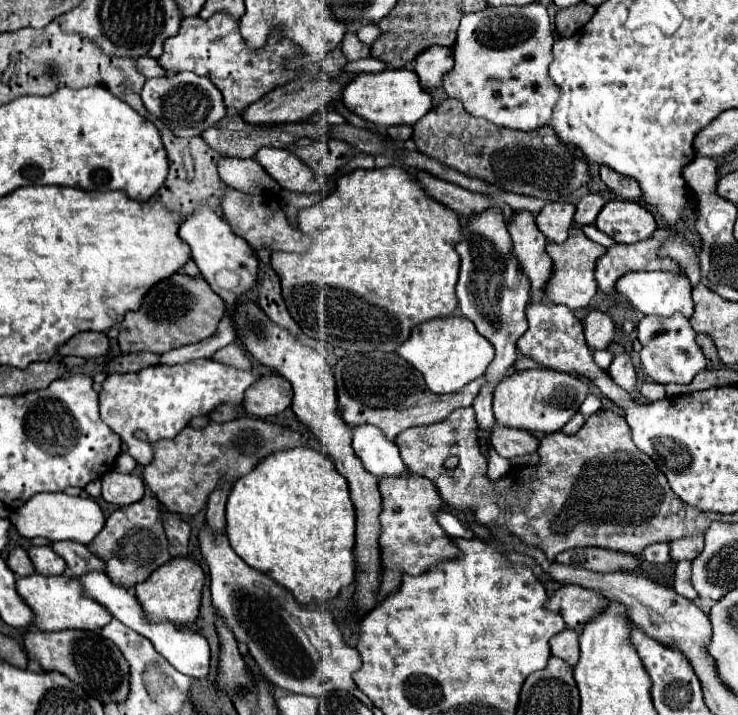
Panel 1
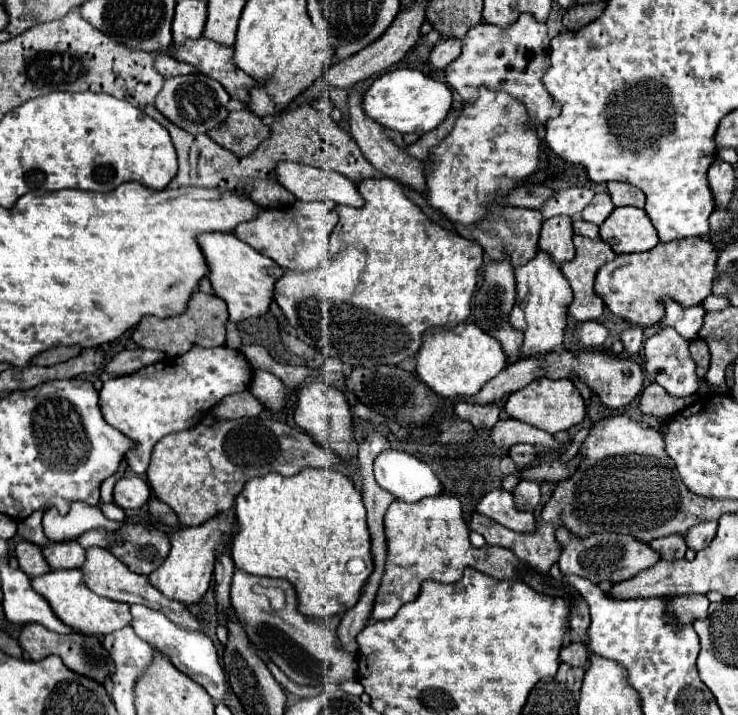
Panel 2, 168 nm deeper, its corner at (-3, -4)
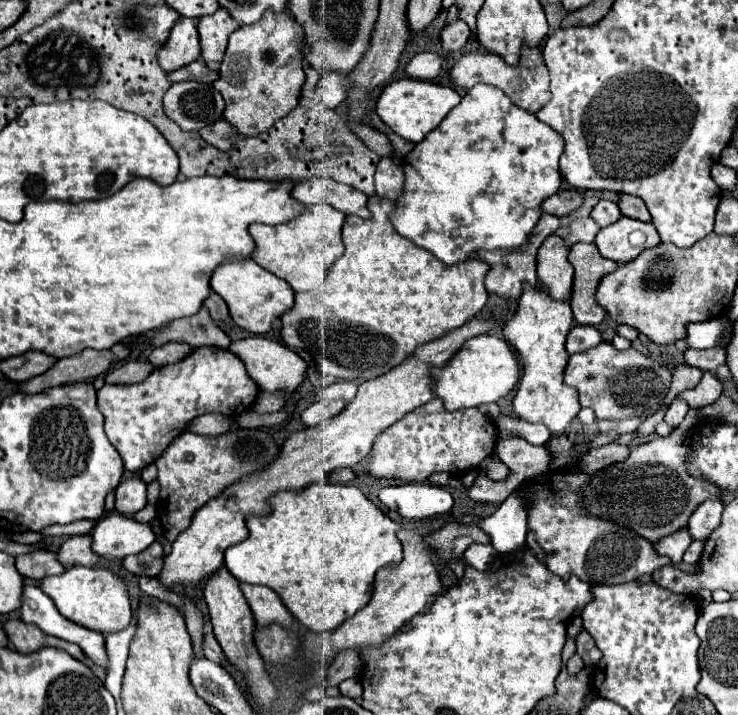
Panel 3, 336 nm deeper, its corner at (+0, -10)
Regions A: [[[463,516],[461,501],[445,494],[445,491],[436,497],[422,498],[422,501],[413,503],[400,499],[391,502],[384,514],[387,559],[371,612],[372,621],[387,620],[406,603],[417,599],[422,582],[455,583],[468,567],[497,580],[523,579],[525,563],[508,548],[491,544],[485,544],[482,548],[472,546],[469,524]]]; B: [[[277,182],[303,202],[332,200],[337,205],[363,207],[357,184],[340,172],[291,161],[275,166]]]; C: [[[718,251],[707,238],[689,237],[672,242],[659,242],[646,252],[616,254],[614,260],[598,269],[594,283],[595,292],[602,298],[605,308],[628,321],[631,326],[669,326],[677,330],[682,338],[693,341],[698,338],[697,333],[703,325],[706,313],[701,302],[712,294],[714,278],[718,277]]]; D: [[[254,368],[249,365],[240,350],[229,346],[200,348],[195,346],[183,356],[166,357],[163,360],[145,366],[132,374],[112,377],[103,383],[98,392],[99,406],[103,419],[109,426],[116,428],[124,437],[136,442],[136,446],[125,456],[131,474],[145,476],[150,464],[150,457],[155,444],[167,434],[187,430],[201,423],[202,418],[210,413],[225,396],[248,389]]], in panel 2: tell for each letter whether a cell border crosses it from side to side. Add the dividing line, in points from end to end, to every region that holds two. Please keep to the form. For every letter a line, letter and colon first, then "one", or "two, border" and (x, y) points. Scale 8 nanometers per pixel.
A: one
B: one
C: two, border (700, 304), (681, 305), (677, 301), (665, 296), (661, 300), (663, 316), (655, 323)
D: one

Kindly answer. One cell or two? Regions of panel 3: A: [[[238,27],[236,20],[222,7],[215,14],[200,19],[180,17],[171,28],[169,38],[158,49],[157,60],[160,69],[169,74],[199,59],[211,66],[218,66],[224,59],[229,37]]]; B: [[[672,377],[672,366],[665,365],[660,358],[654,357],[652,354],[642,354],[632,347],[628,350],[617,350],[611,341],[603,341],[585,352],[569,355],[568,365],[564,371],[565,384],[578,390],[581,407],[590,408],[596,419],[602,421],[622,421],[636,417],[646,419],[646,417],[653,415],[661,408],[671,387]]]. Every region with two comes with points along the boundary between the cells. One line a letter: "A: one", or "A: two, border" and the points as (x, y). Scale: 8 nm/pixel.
A: two, border (197, 19), (196, 30), (201, 58)
B: one

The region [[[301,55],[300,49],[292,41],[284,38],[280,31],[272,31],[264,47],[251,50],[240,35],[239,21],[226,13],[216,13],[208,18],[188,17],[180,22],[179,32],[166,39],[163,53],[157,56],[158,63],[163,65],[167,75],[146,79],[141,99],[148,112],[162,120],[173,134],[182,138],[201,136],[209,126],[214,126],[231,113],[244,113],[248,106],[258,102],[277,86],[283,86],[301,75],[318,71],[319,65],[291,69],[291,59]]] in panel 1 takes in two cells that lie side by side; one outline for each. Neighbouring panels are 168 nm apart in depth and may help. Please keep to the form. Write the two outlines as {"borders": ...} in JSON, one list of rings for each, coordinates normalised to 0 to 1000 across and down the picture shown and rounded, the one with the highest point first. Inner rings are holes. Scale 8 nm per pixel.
{"borders":[[[[293,18],[282,25],[255,24],[244,31],[243,45],[225,55],[221,74],[213,78],[228,103],[257,99],[283,109],[301,129],[304,147],[313,158],[331,158],[336,148],[350,143],[375,120],[383,120],[408,105],[431,99],[432,91],[394,97],[394,83],[408,77],[396,57],[385,53],[379,43],[369,43],[358,66],[340,70],[325,49],[324,29],[306,18]]],[[[257,99],[198,110],[191,138],[201,157],[213,162],[234,187],[247,193],[272,190],[276,182],[293,175],[309,158],[301,129],[283,109]]]]}

